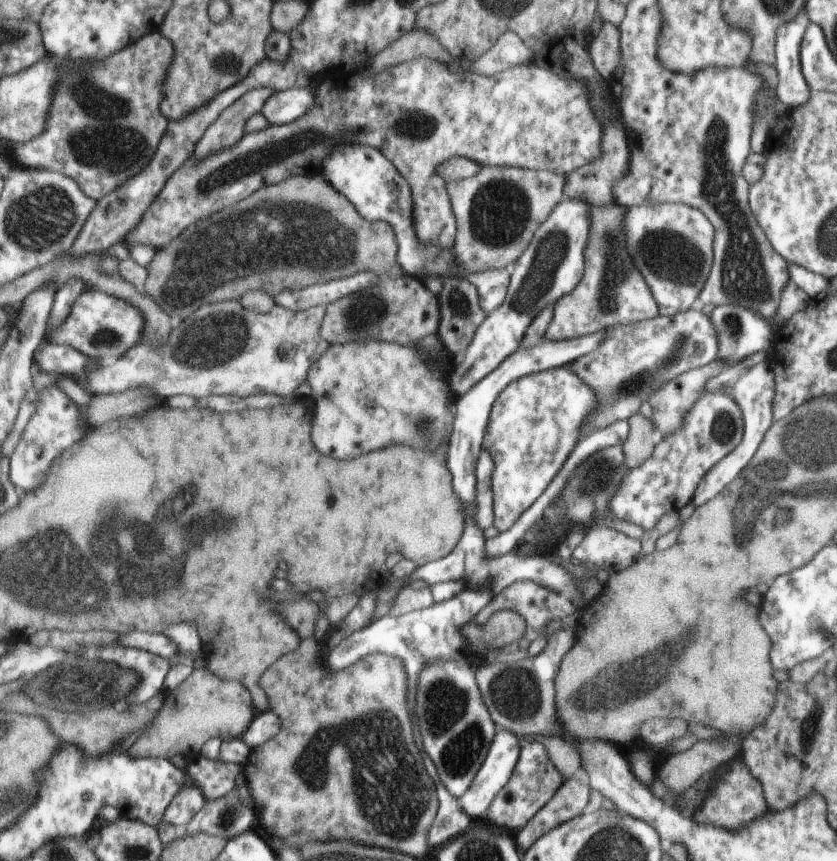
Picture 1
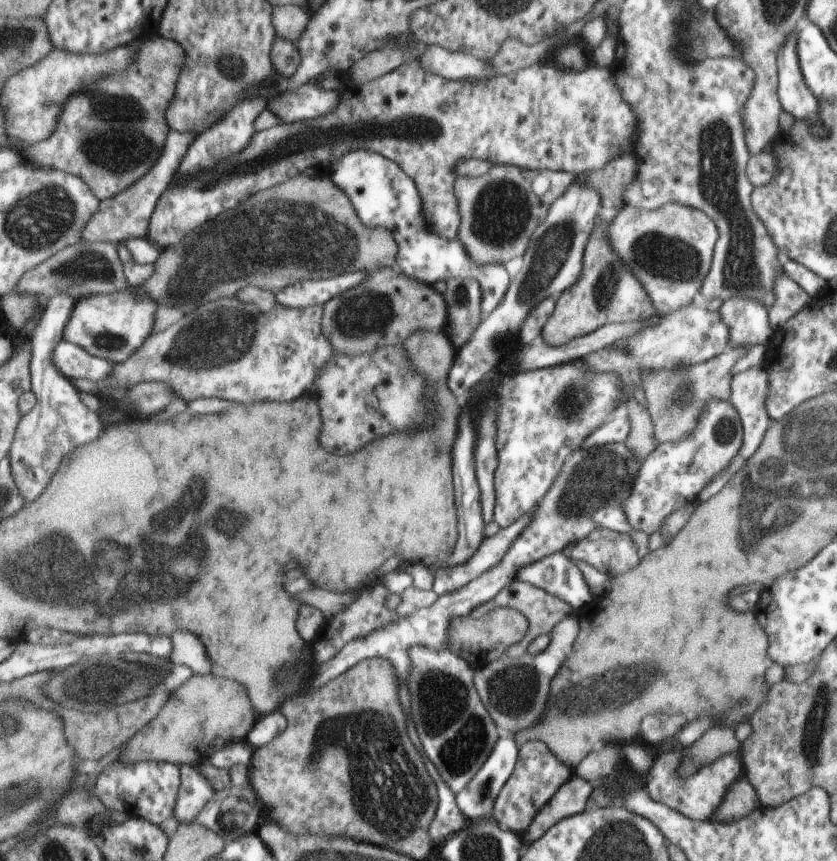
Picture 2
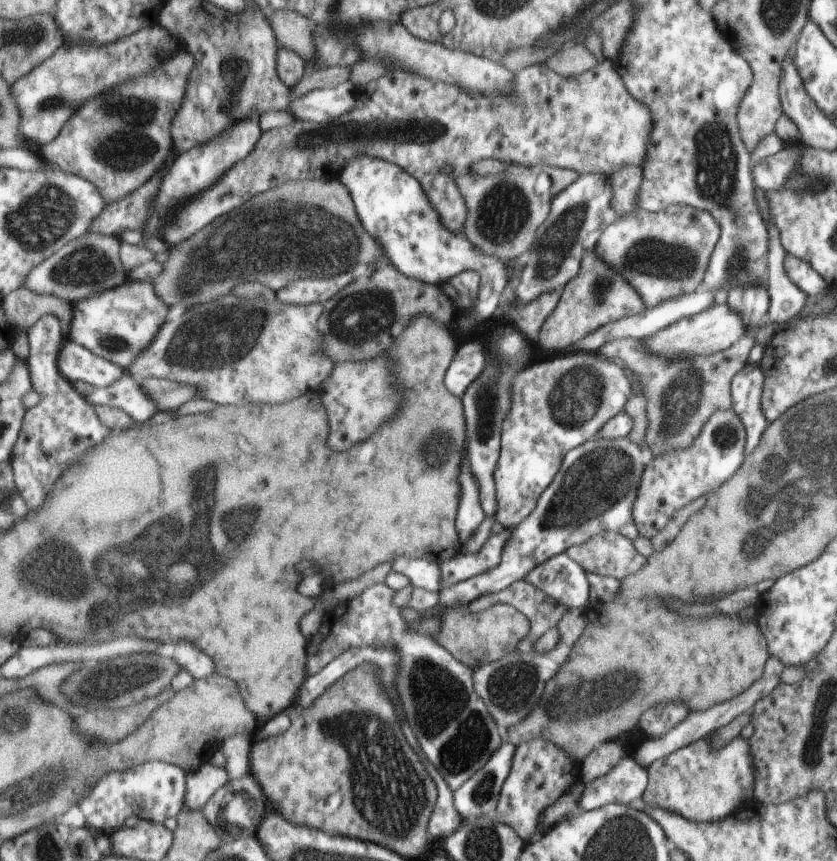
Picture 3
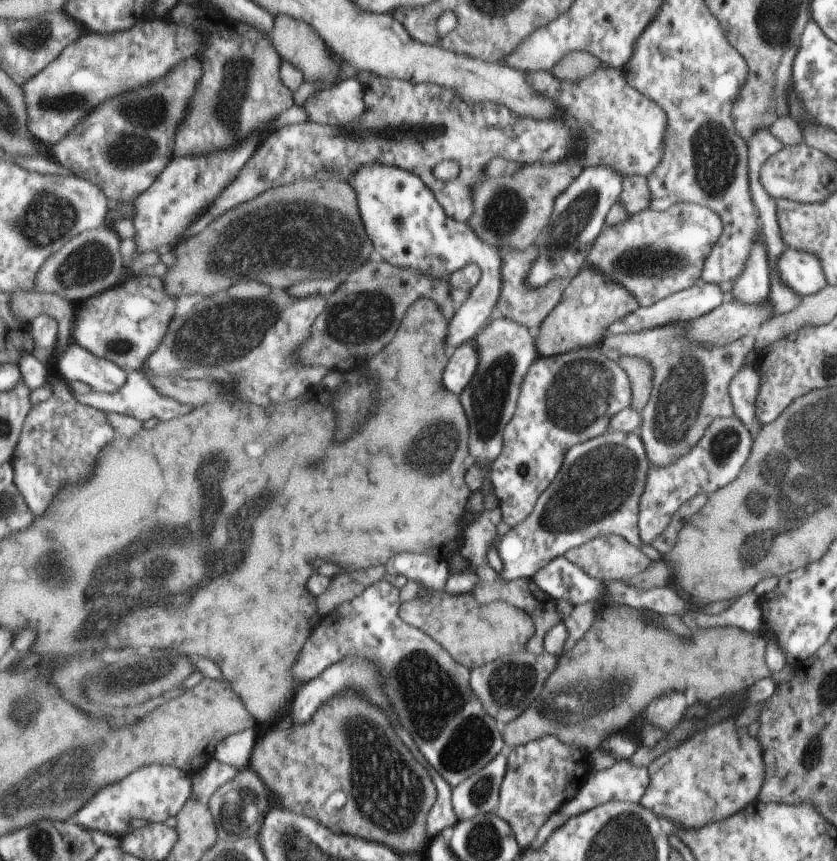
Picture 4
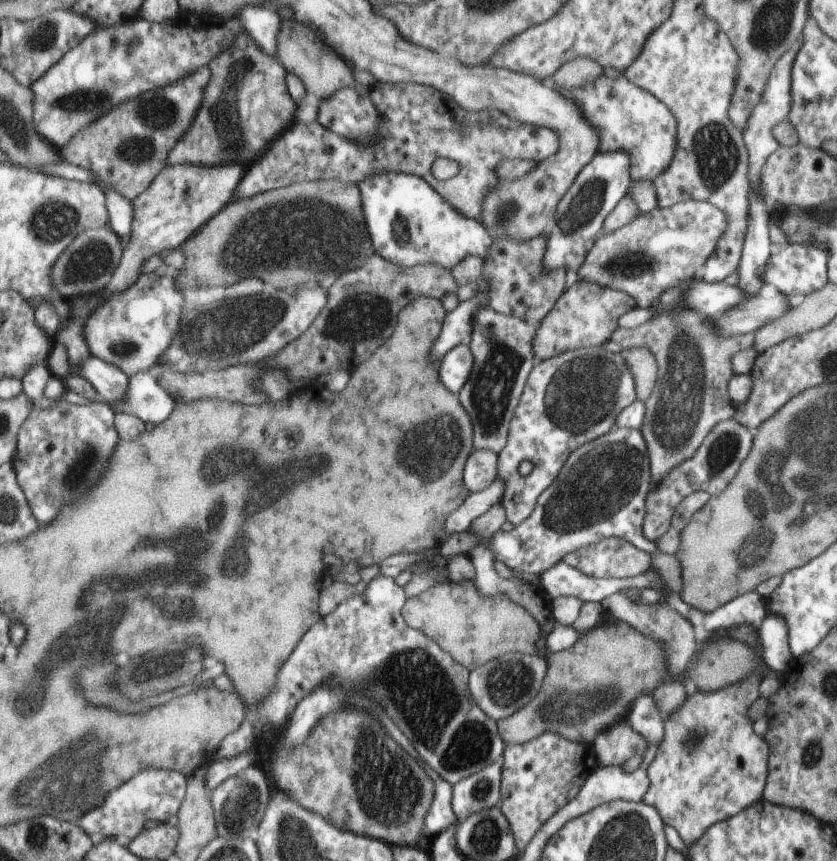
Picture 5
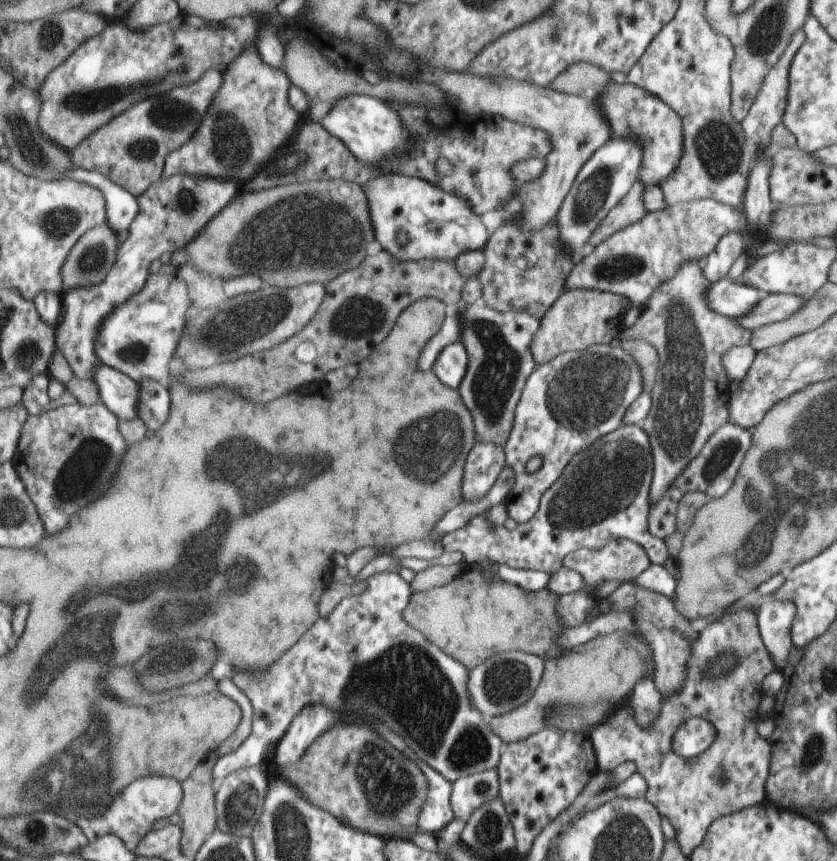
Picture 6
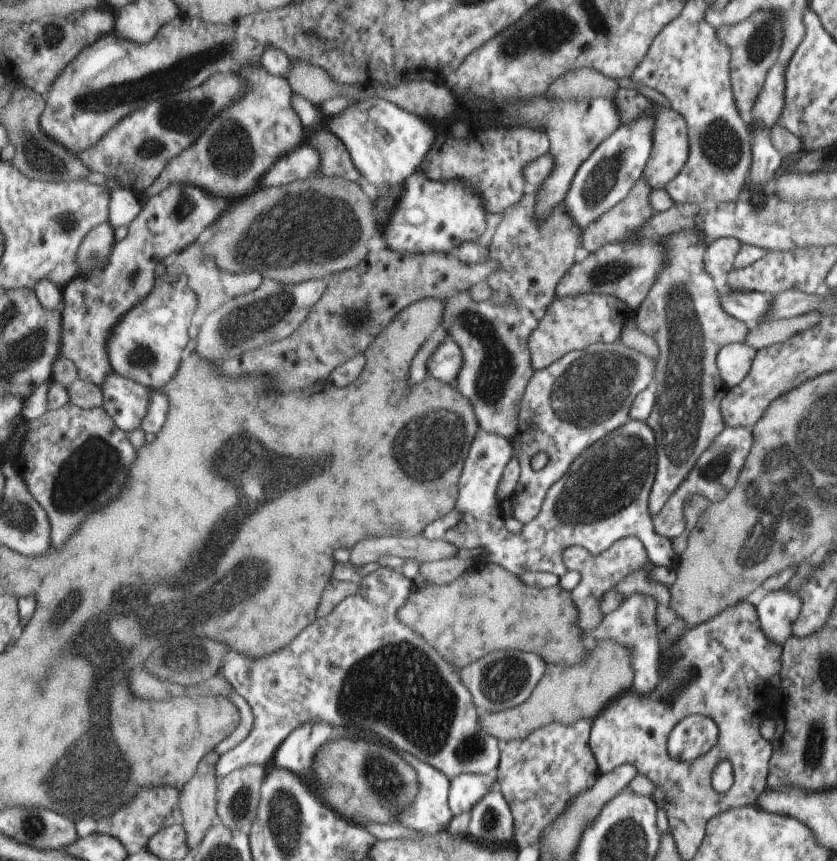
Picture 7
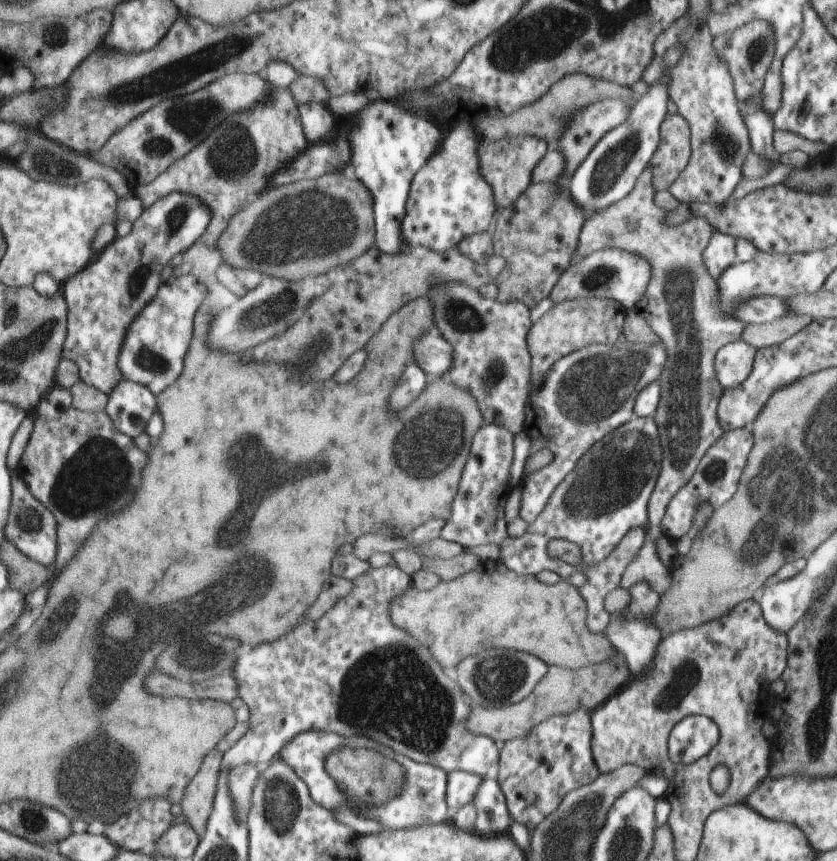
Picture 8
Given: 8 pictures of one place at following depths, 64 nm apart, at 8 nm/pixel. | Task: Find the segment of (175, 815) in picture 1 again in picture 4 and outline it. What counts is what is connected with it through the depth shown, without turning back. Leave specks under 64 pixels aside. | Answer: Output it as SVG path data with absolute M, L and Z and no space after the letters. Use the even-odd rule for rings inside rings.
M213 759L196 774L192 775L192 796L207 802L223 784L231 782L241 771L227 763Z

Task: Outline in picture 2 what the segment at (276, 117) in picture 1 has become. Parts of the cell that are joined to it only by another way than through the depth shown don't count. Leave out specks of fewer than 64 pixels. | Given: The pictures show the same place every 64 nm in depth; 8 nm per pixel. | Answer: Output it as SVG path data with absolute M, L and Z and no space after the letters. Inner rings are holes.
M309 83L300 89L281 93L267 109L285 123L296 123L327 114L338 105L339 97L334 90L328 91Z

